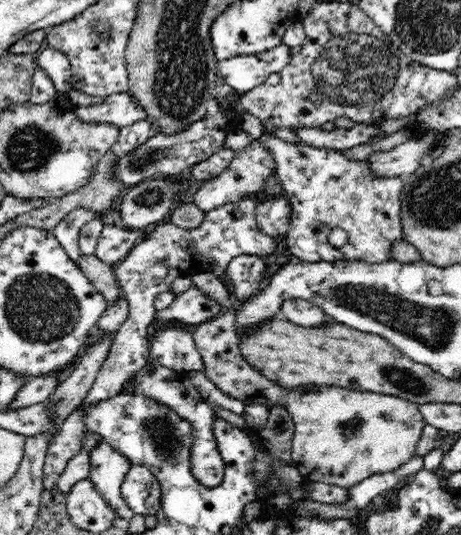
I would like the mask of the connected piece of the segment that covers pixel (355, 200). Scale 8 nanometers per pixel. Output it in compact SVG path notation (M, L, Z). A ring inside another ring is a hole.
M262 135L259 139L274 154L276 174L292 202L291 225L285 241L293 260L308 263L340 260L384 263L392 260L392 245L404 241L400 220L404 177L374 177L367 160L351 160L342 150L289 143L271 135ZM334 228L342 228L347 233L348 240L339 248L328 243L328 233Z

